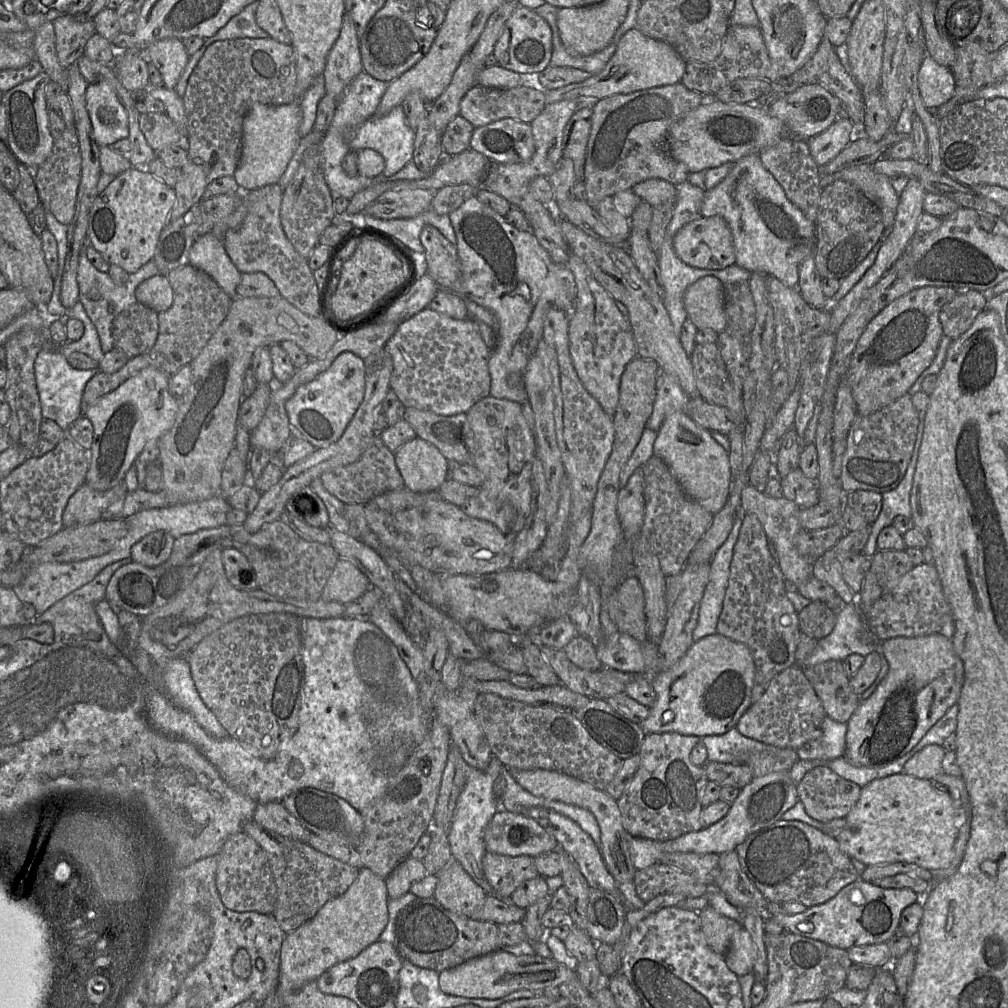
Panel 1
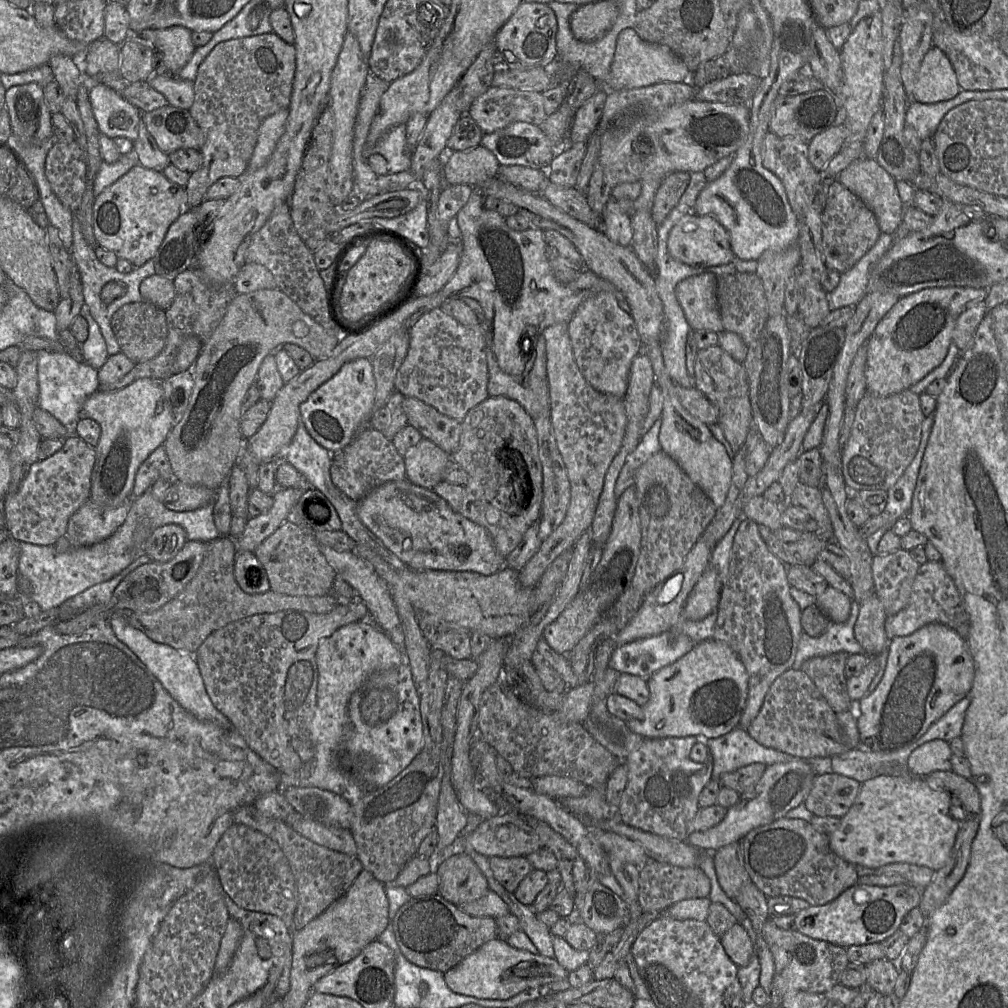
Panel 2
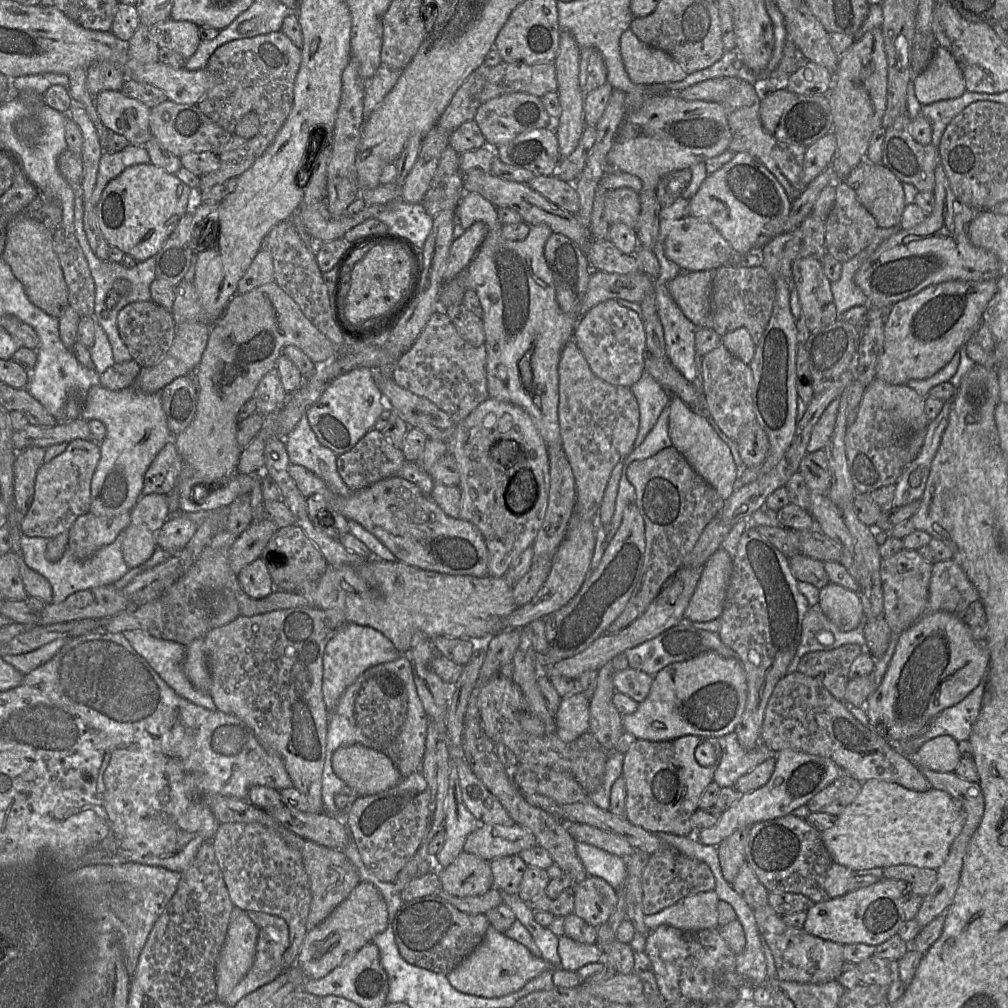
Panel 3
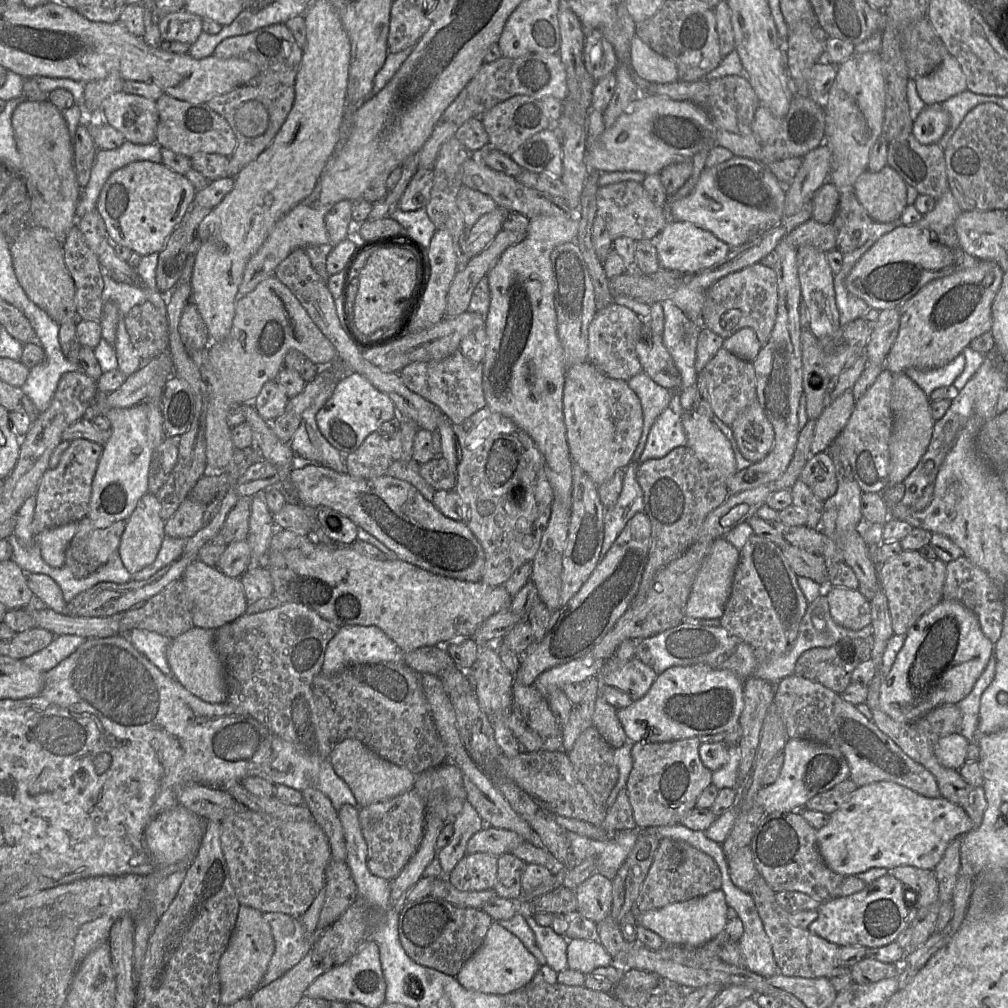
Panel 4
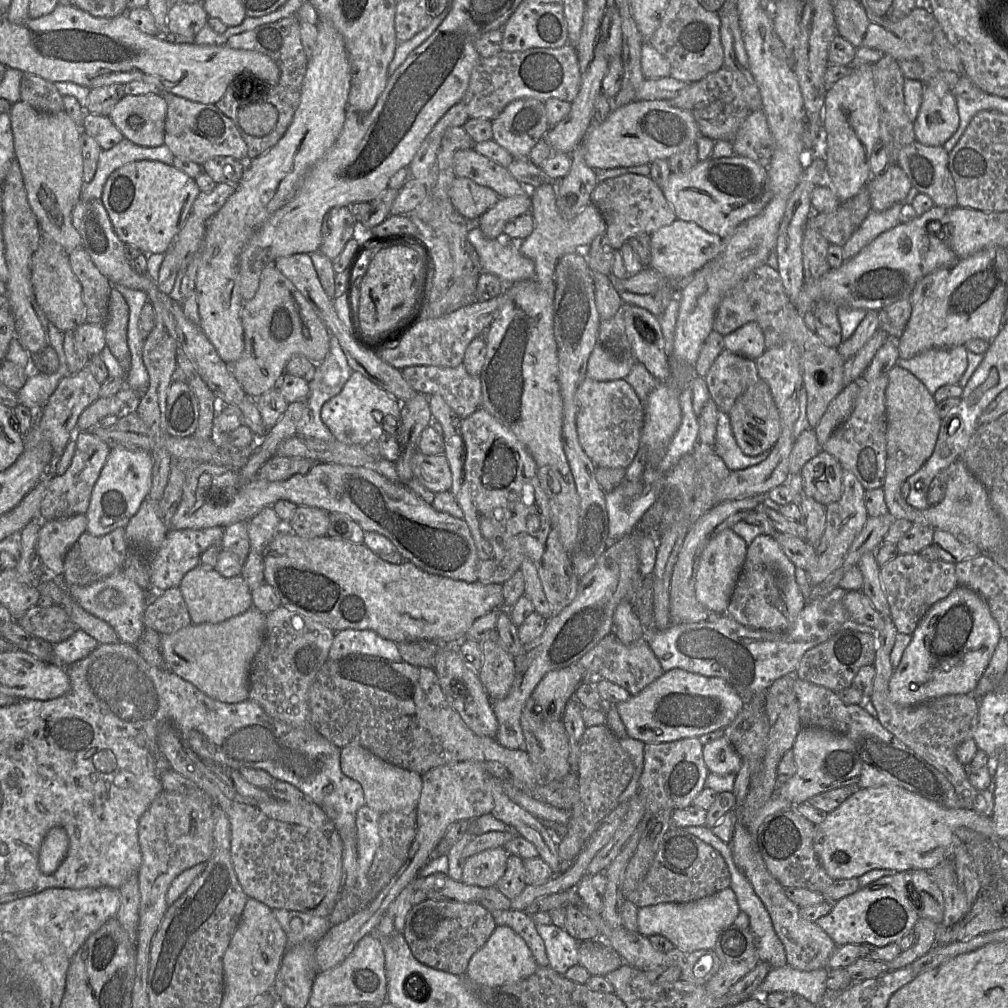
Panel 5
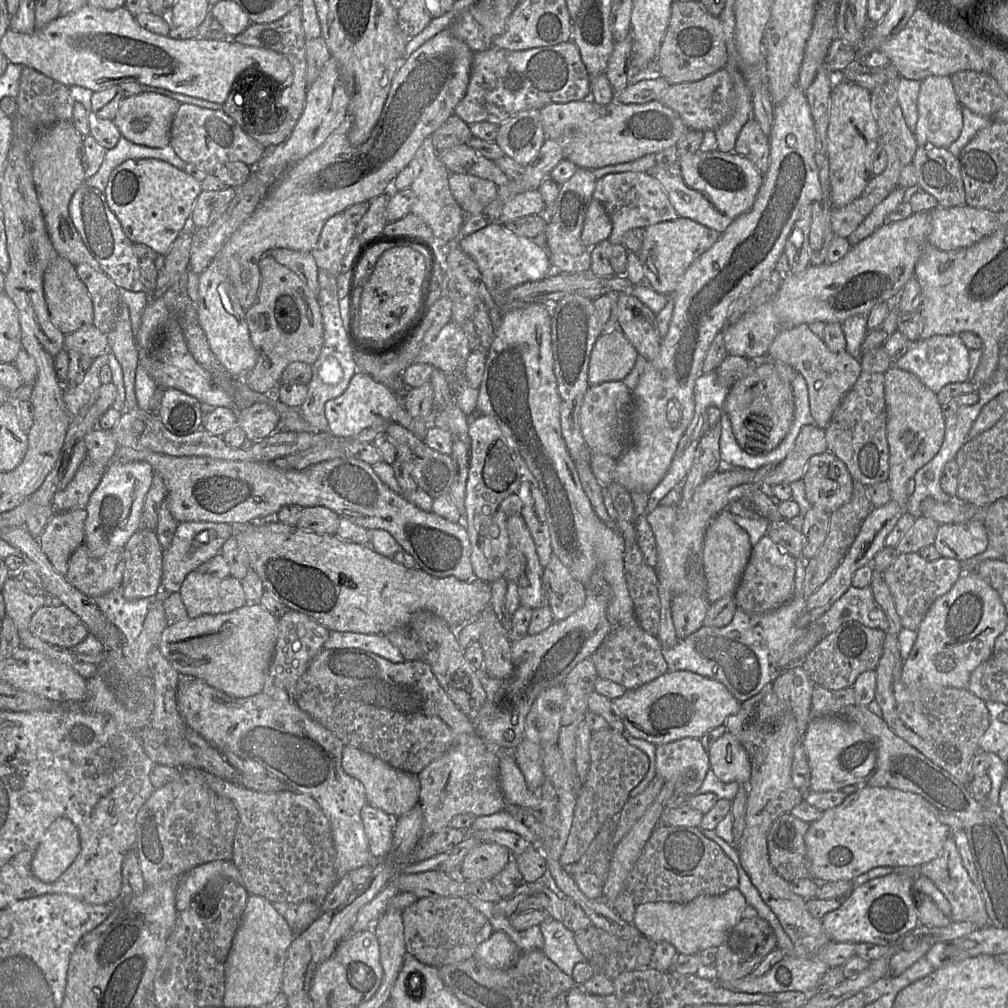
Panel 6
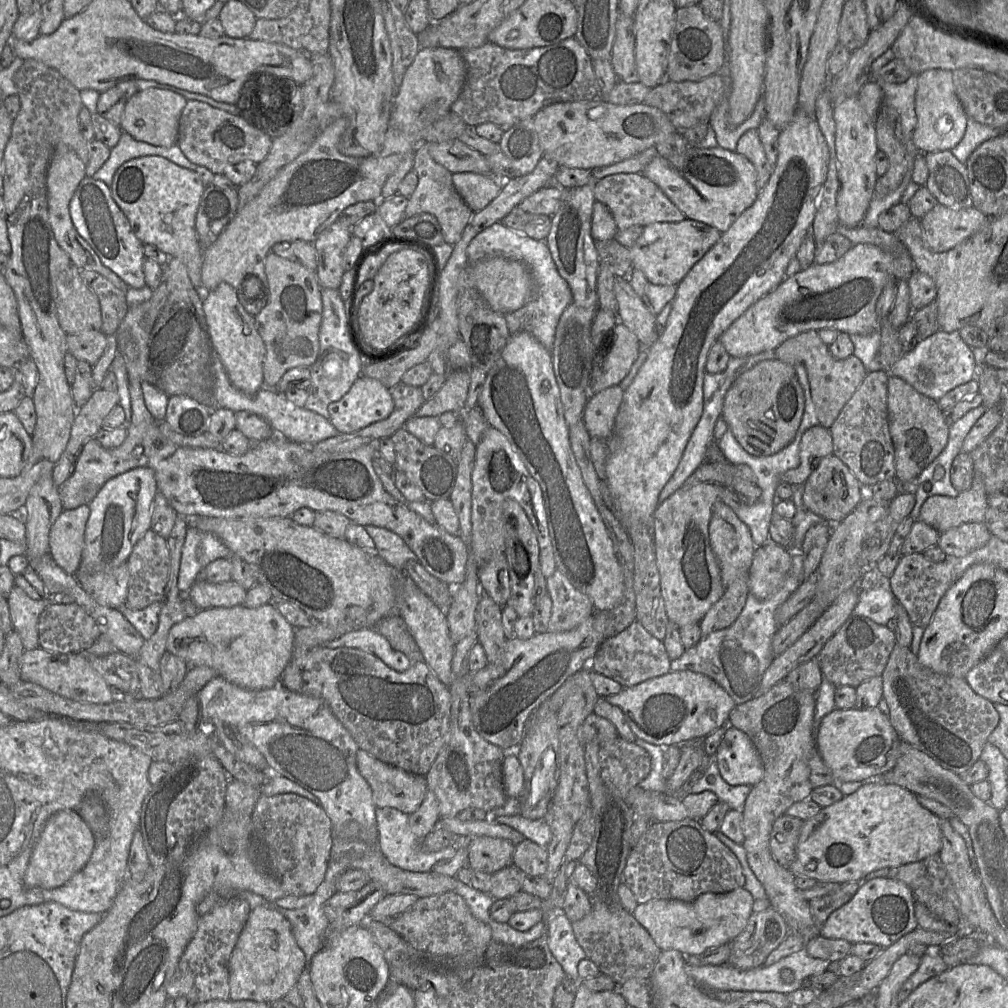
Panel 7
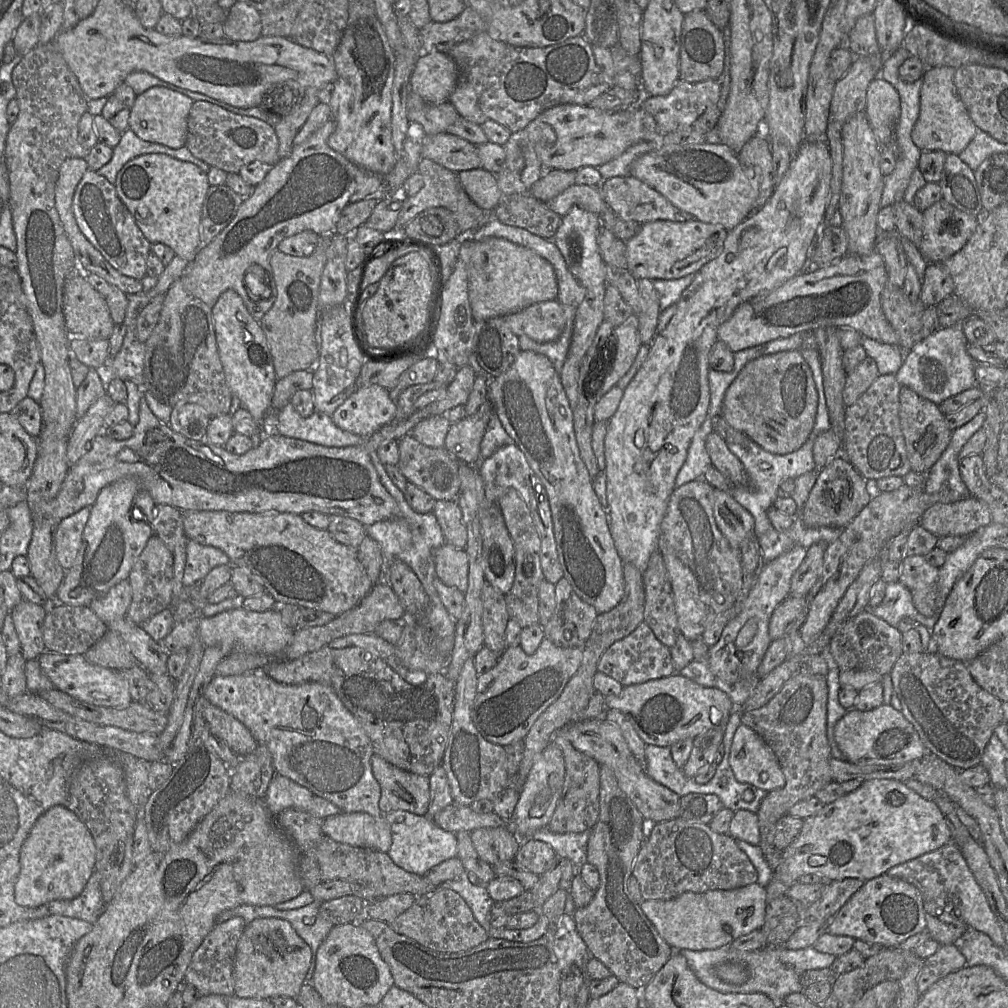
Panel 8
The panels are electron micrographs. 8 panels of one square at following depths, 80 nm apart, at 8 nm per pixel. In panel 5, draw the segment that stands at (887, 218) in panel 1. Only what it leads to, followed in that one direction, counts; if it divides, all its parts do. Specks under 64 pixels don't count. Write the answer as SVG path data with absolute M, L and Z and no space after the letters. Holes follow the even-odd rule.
M889 165L882 173L871 176L866 184L871 210L883 211L895 203L904 203L912 184L897 165Z

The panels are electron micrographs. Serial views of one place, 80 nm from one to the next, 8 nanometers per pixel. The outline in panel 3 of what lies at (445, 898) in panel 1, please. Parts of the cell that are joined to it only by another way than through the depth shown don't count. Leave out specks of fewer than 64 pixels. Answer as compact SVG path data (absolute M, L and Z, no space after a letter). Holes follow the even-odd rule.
M461 852L447 867L437 871L441 890L456 897L473 897L493 887L490 863L474 854Z

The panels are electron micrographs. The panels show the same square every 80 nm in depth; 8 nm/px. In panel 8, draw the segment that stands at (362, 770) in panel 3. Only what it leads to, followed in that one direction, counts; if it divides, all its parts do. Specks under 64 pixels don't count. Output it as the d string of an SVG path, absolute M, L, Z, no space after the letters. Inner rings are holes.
M375 753L371 757L371 768L381 788L378 803L383 814L403 810L427 816L429 776L402 770Z

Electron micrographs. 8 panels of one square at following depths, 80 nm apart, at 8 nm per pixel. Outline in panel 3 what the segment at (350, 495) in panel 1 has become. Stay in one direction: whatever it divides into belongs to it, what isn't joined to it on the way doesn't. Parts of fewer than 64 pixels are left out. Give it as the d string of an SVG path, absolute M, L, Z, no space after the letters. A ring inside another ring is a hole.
M373 428L351 450L338 455L336 463L342 480L351 492L355 492L395 475L405 461L401 449L394 447L382 432Z

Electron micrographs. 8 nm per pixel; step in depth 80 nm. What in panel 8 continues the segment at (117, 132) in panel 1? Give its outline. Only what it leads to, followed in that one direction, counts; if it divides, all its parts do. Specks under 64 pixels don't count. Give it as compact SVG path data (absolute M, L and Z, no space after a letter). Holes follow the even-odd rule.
M156 86L151 87L136 96L130 108L129 129L142 140L162 144L172 149L186 145L188 132L188 116L194 100L171 89Z

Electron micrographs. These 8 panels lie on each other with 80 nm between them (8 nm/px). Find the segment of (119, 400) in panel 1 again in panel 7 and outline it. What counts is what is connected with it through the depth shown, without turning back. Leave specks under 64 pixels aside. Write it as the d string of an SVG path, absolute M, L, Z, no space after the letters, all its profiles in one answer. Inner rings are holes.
M136 467L109 479L88 504L89 518L85 527L84 547L80 563L86 570L102 571L126 563L134 545L151 529L153 500L158 492L154 471L149 467Z

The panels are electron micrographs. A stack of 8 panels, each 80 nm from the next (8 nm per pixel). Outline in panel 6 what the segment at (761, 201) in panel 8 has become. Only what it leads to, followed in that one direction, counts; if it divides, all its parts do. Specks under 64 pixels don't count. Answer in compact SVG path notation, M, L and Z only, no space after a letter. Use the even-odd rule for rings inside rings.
M754 117L739 132L734 152L749 159L765 175L770 162L769 137L764 134Z

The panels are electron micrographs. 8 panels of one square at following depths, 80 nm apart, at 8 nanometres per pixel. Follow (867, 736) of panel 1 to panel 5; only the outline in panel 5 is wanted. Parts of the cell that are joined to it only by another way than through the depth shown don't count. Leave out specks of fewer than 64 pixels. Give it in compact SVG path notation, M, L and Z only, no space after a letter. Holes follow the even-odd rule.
M959 585L928 609L911 636L912 640L889 682L890 700L902 706L916 705L944 695L972 694L1001 638L999 625L986 601L973 590Z

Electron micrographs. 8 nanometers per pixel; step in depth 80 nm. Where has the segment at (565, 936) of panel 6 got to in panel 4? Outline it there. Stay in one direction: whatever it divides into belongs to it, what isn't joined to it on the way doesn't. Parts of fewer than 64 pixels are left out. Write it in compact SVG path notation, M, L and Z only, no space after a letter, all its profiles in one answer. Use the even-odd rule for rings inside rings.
M515 902L518 905L518 911L523 913L526 922L532 929L536 938L536 943L546 958L547 965L550 966L556 973L568 969L568 939L565 936L555 933L551 926L544 927L539 925L535 921L534 915L525 911L524 902Z

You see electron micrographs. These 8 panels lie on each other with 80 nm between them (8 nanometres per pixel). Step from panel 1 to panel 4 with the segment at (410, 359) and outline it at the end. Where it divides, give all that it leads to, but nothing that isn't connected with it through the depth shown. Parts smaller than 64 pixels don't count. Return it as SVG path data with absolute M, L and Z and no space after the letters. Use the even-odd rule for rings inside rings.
M460 350L440 361L408 364L398 373L411 391L435 404L454 426L487 405L482 385L483 364L471 361Z

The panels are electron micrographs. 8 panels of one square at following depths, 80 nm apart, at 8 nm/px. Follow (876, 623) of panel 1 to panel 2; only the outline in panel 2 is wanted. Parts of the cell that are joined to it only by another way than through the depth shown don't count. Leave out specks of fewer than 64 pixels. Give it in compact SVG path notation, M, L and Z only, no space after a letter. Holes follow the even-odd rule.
M928 561L920 565L907 605L895 615L887 616L885 632L891 640L908 636L930 623L944 624L965 639L970 630L970 617L963 598L941 561Z

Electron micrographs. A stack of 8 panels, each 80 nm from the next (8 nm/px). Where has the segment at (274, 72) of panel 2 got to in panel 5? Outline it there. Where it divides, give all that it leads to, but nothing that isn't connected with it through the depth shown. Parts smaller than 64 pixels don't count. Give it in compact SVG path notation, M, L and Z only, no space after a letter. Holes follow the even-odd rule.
M297 15L233 35L225 44L232 49L263 53L272 58L280 70L280 78L276 85L251 79L243 85L229 86L224 96L215 104L225 116L232 120L245 141L246 162L249 162L276 145L289 128L300 103L302 84L309 60L301 43L300 22Z

